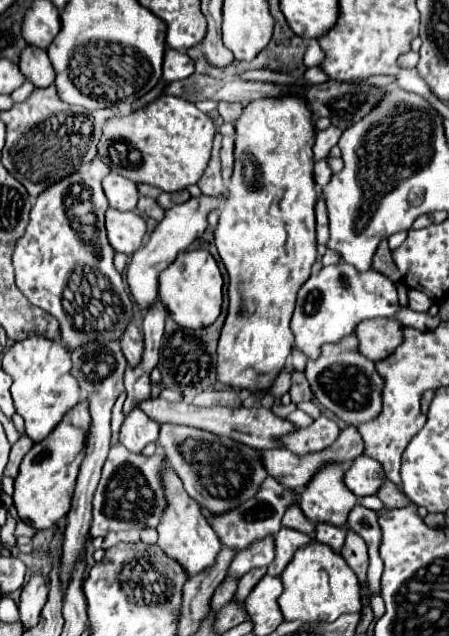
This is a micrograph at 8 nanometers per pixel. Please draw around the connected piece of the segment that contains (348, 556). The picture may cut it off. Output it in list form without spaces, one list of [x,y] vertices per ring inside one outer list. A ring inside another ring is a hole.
[[[347,531],[347,539],[345,539],[345,545],[341,549],[341,557],[345,559],[345,563],[355,571],[361,587],[367,591],[367,595],[361,599],[361,605],[369,605],[369,585],[367,585],[367,567],[369,567],[369,557],[367,557],[367,545],[365,541],[355,535],[353,531]]]

